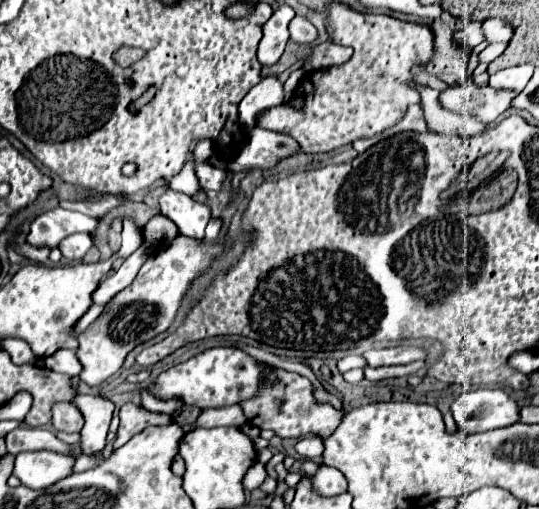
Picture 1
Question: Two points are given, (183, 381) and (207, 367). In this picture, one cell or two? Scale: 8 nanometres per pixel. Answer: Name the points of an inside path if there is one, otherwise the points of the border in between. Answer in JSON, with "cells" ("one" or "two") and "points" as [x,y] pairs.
{"cells":"one","points":[[193,376]]}

